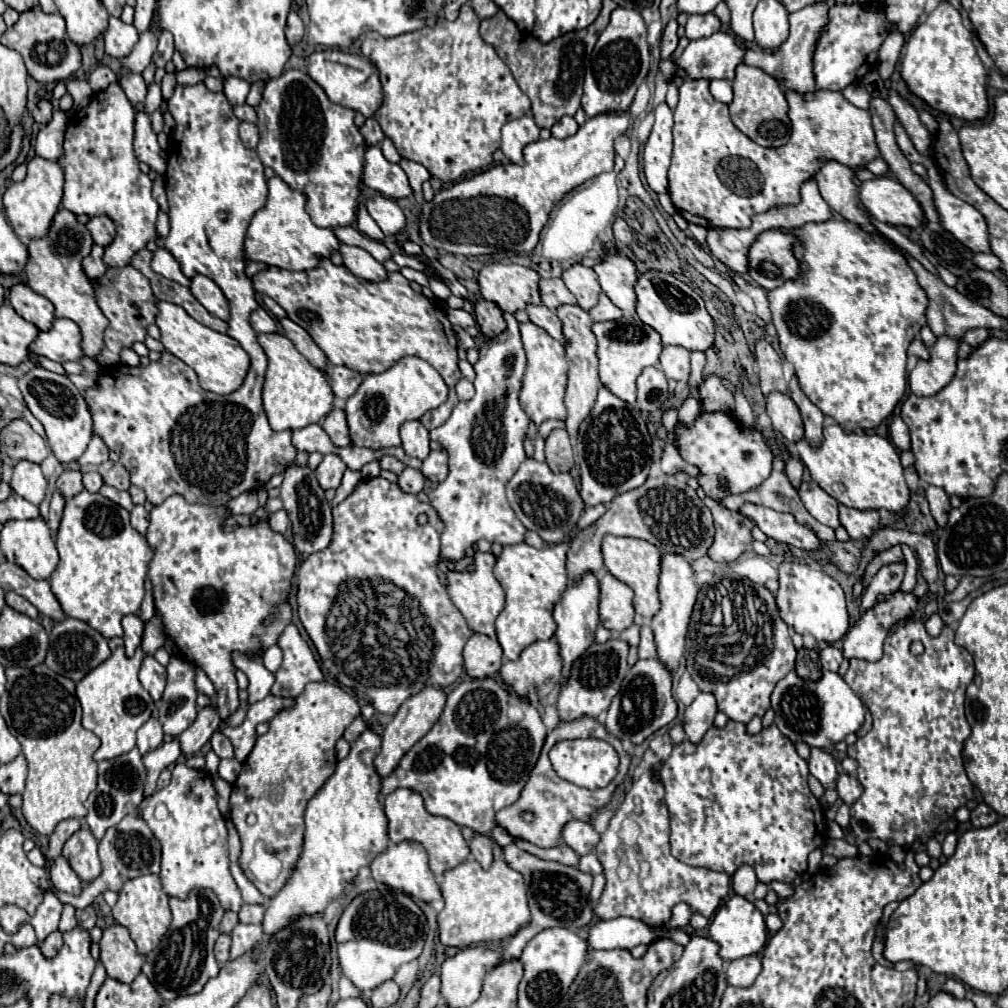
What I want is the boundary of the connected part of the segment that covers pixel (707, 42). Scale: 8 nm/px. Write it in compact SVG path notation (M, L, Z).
M715 32L709 38L689 42L675 66L685 72L685 80L715 80L735 78L735 68L743 62L745 44L729 32Z

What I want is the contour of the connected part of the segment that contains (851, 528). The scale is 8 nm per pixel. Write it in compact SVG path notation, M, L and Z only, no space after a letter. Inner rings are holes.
M839 504L839 520L853 540L869 538L879 526L879 514L875 510L855 510L843 504Z

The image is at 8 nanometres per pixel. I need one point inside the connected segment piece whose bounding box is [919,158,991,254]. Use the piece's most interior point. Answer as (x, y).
(961, 220)

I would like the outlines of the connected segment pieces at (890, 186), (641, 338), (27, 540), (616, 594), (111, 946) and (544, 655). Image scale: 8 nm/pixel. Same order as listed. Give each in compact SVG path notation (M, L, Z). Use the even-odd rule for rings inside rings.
M881 176L861 182L859 200L879 222L909 228L915 228L923 222L923 210L919 202L915 202L913 194L895 178Z
M621 318L617 322L597 322L593 324L593 334L597 336L599 352L599 378L615 396L625 402L635 404L635 380L645 366L657 366L663 352L663 342L657 330L635 318Z
M45 520L7 522L1 530L1 552L9 562L21 566L35 580L49 578L59 562Z
M605 572L601 578L601 604L599 604L601 624L613 632L623 632L625 628L629 628L635 616L631 600L633 600L631 588Z
M113 924L103 932L99 942L101 948L101 962L107 968L107 976L119 982L133 982L135 976L141 972L145 956L137 954L135 942L129 936L125 926Z
M549 638L549 640L537 640L533 642L531 646L527 646L519 660L511 662L511 660L505 660L503 666L501 666L501 676L503 680L521 696L521 698L527 698L535 708L543 710L543 700L551 694L551 690L555 690L555 686L559 686L561 682L561 668L563 668L563 658L559 654L559 644L555 638Z

